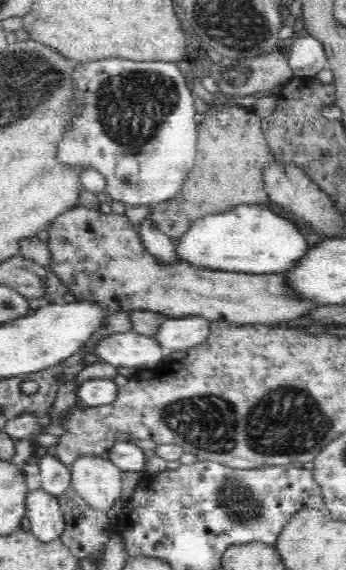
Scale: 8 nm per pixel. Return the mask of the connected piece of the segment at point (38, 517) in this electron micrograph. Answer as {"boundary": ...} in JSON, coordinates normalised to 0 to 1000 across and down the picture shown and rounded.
{"boundary":[[[98,853],[72,875],[72,905],[90,921],[87,933],[124,951],[171,944],[188,928],[188,909],[162,870]]]}

